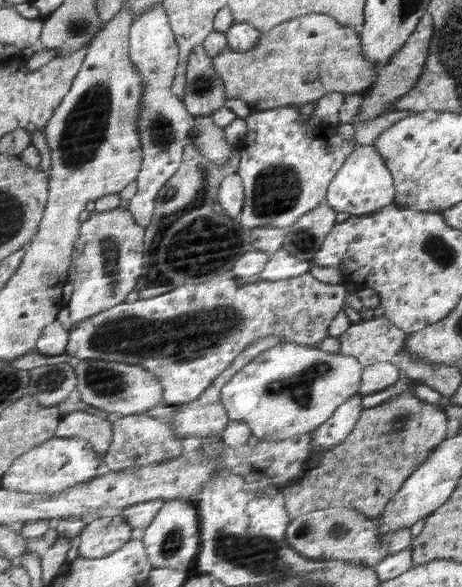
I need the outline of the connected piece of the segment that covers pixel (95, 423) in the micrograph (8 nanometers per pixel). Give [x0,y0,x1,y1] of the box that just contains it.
[56,410,114,459]

